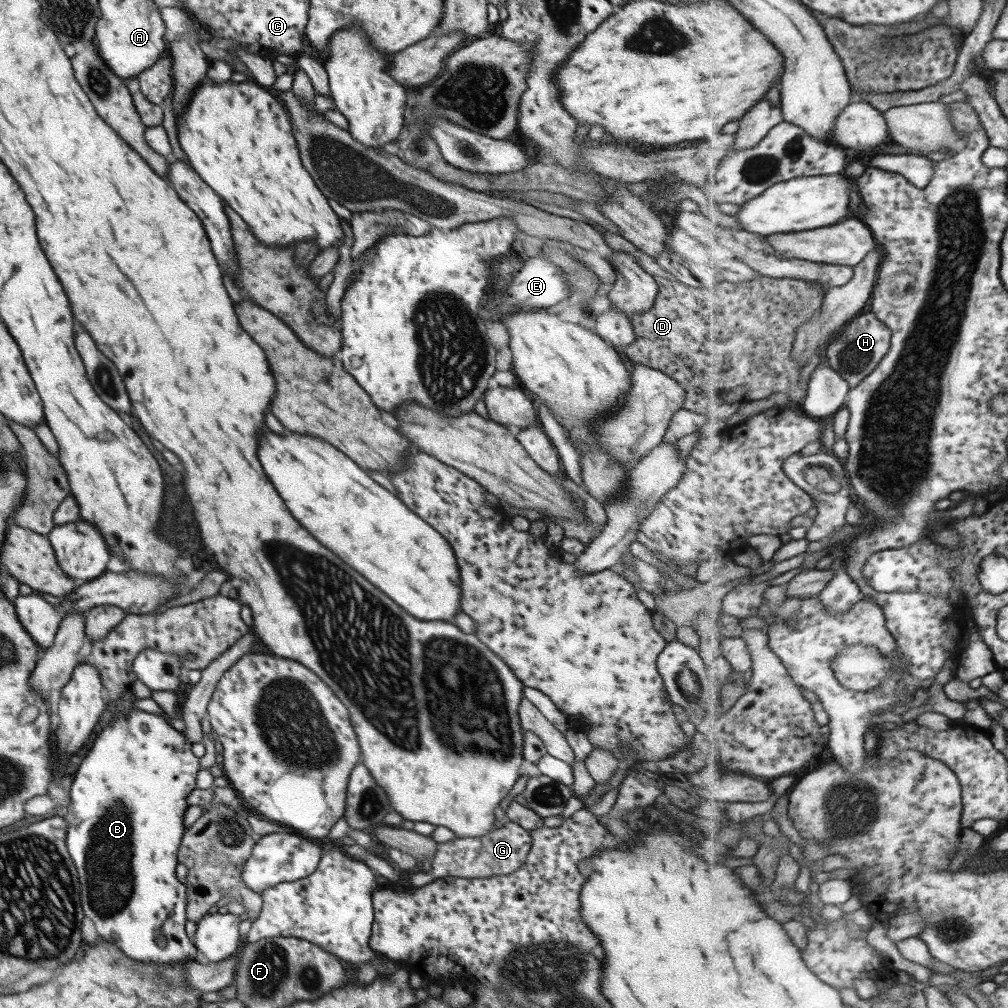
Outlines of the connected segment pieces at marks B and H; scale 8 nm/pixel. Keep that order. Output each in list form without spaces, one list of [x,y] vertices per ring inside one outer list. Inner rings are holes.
[[[152,690],[150,694],[152,698],[161,708],[163,716],[155,714],[147,714],[141,712],[137,708],[131,708],[131,712],[127,716],[119,716],[113,722],[108,723],[99,733],[96,734],[91,748],[79,763],[74,774],[73,782],[69,790],[71,810],[73,810],[73,818],[67,822],[67,834],[65,834],[65,846],[67,852],[77,868],[77,876],[79,876],[79,884],[81,884],[81,908],[83,914],[93,922],[97,934],[101,938],[107,938],[113,945],[130,959],[141,961],[144,963],[155,963],[156,965],[166,965],[179,961],[193,961],[199,957],[198,950],[194,947],[186,935],[185,925],[185,907],[187,904],[185,885],[175,877],[175,866],[177,866],[178,846],[185,832],[186,827],[183,825],[183,812],[187,808],[185,798],[189,796],[189,792],[195,789],[196,774],[199,769],[199,759],[191,753],[191,744],[187,737],[179,731],[173,729],[169,720],[179,716],[180,703],[177,702],[177,696],[173,691],[169,690]]]
[[[873,312],[860,314],[827,345],[823,359],[833,370],[848,380],[852,389],[878,368],[883,357],[890,352],[892,337],[893,331]]]

